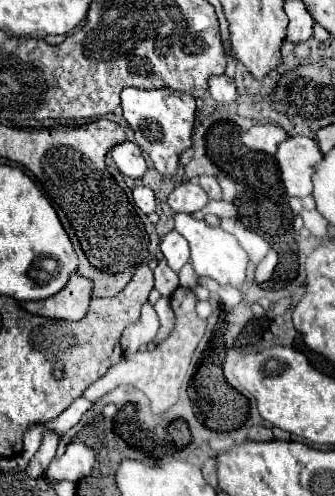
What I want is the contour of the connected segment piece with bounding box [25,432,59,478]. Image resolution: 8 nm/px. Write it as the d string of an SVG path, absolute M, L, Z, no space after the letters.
M47 432L43 436L43 442L41 442L41 448L37 450L37 454L31 458L29 466L25 468L25 474L29 478L39 478L39 474L43 474L43 470L47 468L47 464L51 462L51 458L55 456L55 450L57 450L57 442L59 442L59 436Z

